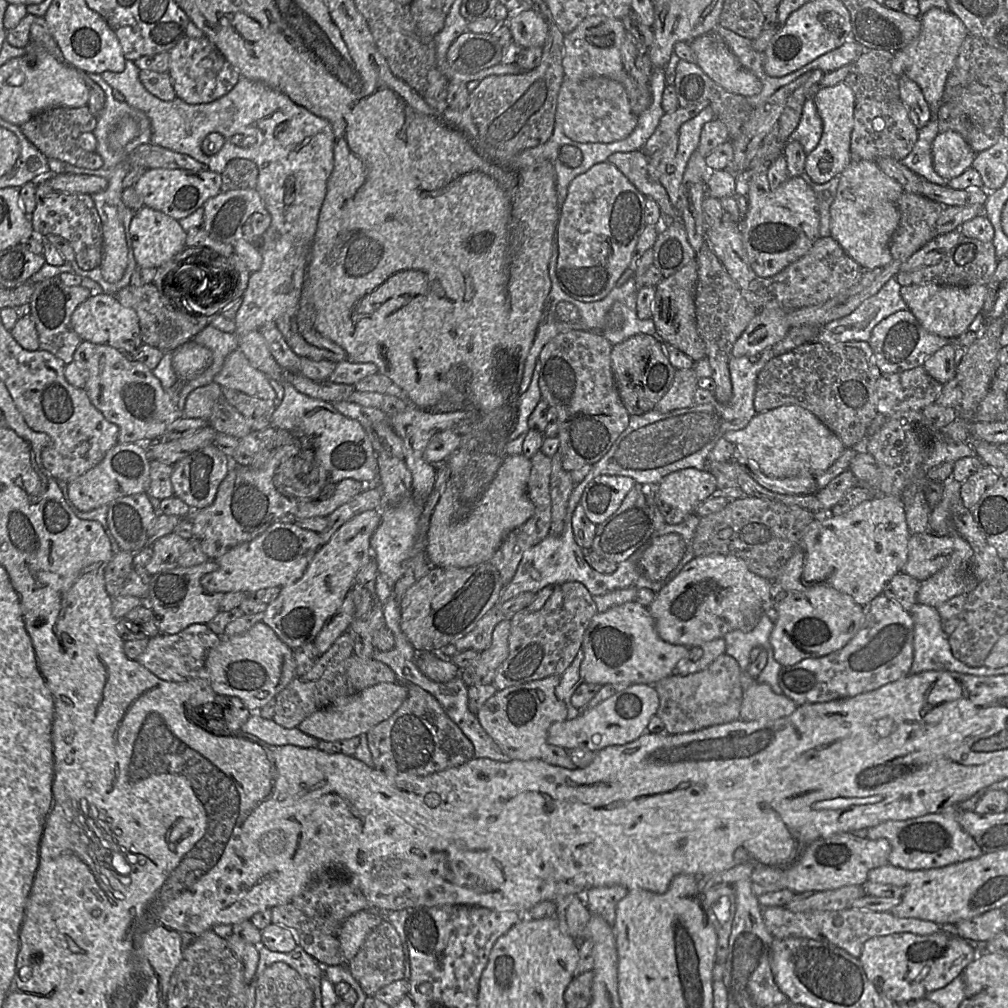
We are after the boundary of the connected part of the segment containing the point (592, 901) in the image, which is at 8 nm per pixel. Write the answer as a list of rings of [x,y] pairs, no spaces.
[[[622,885],[596,887],[587,890],[582,896],[591,914],[602,917],[611,926],[614,924],[616,906],[629,890]]]

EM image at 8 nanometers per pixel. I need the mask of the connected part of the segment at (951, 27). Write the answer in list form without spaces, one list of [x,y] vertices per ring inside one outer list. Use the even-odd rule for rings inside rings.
[[[931,8],[921,16],[921,23],[918,37],[902,50],[895,52],[892,69],[896,75],[905,75],[917,83],[933,113],[936,113],[942,104],[945,84],[954,69],[961,44],[969,34],[962,21],[949,10]]]

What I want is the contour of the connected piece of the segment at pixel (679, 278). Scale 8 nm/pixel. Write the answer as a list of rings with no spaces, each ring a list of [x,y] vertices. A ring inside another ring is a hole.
[[[690,262],[675,274],[664,277],[655,286],[655,298],[651,319],[656,333],[667,343],[676,347],[694,361],[705,358],[705,343],[700,337],[695,317],[695,293],[698,280],[697,263]]]

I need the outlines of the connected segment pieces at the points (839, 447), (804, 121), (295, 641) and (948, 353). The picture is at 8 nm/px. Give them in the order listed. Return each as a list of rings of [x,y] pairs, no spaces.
[[[796,405],[757,413],[745,428],[728,431],[723,437],[735,445],[739,455],[755,462],[767,476],[776,478],[796,473],[816,477],[827,470],[846,449],[842,441],[813,413]]]
[[[811,98],[803,104],[800,122],[789,141],[798,141],[806,153],[810,153],[819,143],[822,135],[822,120]]]
[[[369,510],[344,523],[330,540],[318,549],[303,576],[294,583],[282,587],[278,597],[267,605],[262,622],[271,627],[291,649],[314,642],[325,623],[341,607],[345,596],[355,583],[355,577],[371,560],[370,540],[380,522],[380,510]]]
[[[946,345],[930,356],[923,364],[923,368],[941,384],[953,380],[956,368],[966,348]]]

